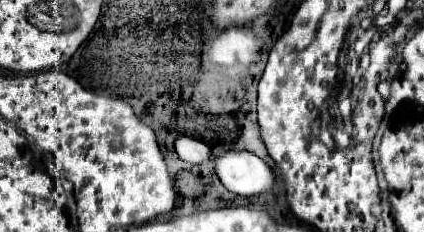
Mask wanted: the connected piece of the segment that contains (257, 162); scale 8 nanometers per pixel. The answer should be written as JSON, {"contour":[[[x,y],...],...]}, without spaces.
{"contour":[[[223,150],[211,158],[221,184],[239,196],[255,196],[273,188],[271,168],[247,150]]]}

